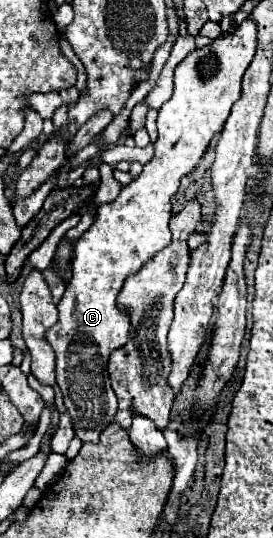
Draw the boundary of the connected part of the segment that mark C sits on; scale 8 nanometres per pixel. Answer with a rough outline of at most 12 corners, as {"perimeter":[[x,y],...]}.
{"perimeter":[[254,22],[192,50],[154,158],[78,238],[46,332],[74,432],[116,416],[124,280],[170,240],[172,196],[222,130]]}

